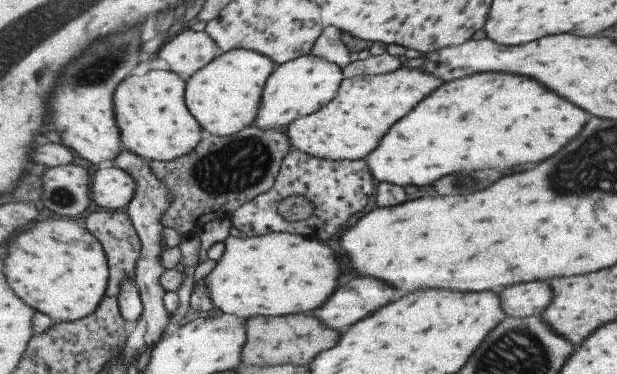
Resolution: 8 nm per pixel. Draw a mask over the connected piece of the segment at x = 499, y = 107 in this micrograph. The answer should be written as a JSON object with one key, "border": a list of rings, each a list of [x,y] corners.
{"border":[[[478,73],[472,77],[445,82],[430,97],[419,103],[410,115],[398,121],[380,141],[380,147],[365,157],[378,181],[394,185],[430,187],[446,175],[478,169],[500,169],[542,163],[564,149],[586,125],[586,111],[568,103],[534,79],[508,73]]]}

